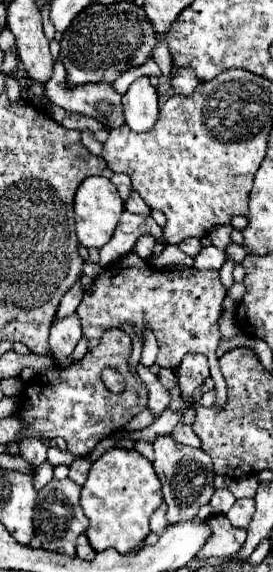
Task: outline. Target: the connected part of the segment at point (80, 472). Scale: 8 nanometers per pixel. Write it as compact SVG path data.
M84 456L84 458L76 458L72 464L70 464L70 478L76 482L76 484L84 484L86 482L86 476L88 476L88 470L90 470L90 466L92 466L92 460L88 458L88 456Z

